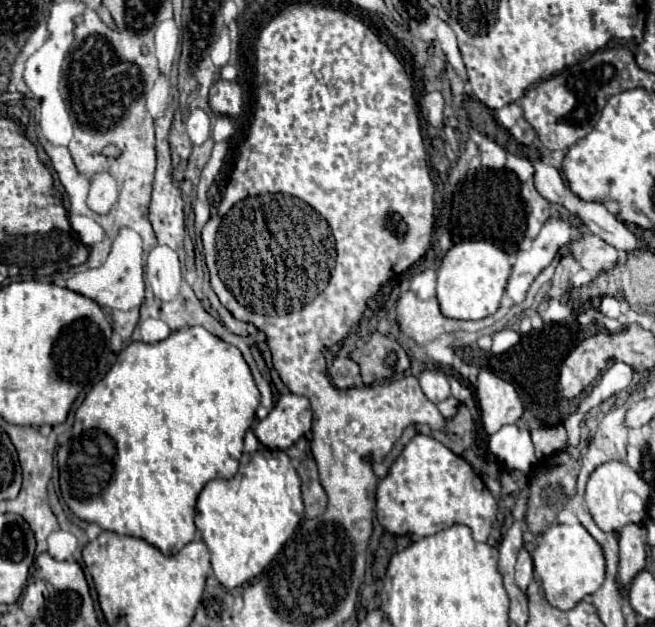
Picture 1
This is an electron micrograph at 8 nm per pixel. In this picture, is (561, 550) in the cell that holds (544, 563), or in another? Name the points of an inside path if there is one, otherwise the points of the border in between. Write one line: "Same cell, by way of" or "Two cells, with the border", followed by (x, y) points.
Same cell, by way of (553, 554)

